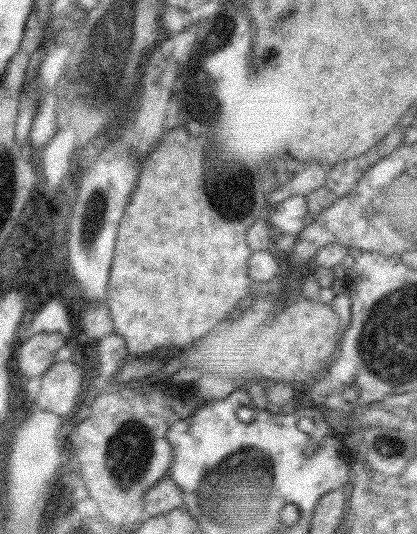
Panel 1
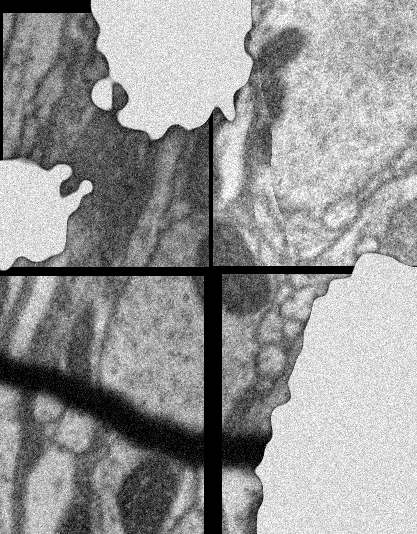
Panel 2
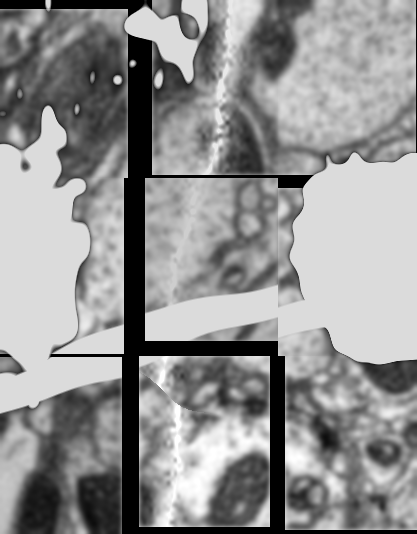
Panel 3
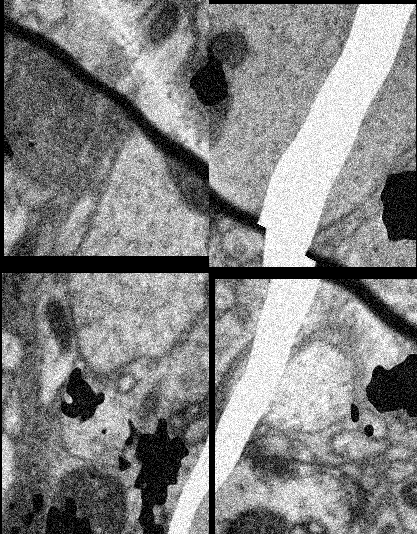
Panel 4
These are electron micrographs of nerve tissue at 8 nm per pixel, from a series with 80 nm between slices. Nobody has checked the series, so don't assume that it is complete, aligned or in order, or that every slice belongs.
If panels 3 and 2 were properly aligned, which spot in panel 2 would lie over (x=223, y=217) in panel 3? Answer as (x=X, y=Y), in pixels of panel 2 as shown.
(x=240, y=361)

